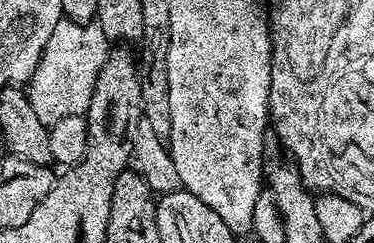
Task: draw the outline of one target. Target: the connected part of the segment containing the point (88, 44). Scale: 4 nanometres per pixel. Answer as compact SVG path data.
M62 17L56 24L52 36L42 53L40 64L28 83L28 97L36 116L40 121L53 124L62 117L85 115L92 100L92 88L100 68L104 68L106 55L110 53L112 43L106 39L97 21L74 22Z

